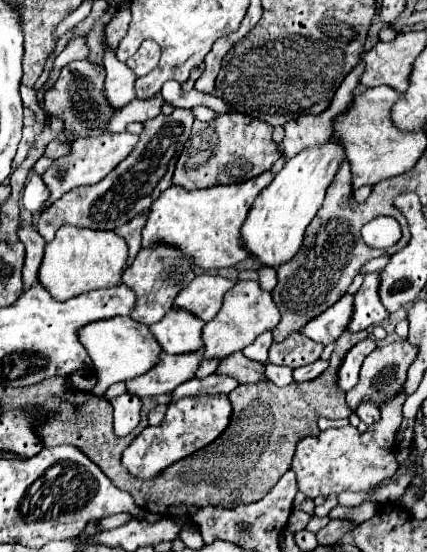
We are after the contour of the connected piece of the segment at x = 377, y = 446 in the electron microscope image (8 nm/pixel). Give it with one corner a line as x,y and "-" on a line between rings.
397,393
393,399
381,403
381,419
365,433
359,433
357,427
347,425
341,429
327,429
315,435
315,441
299,441
297,457
293,461
293,471
297,473
299,491
303,491
309,499
319,495
329,497
331,493
339,495
341,491
371,491
381,485
383,480
391,479
399,469
395,459
395,435
403,421
403,401
405,393

